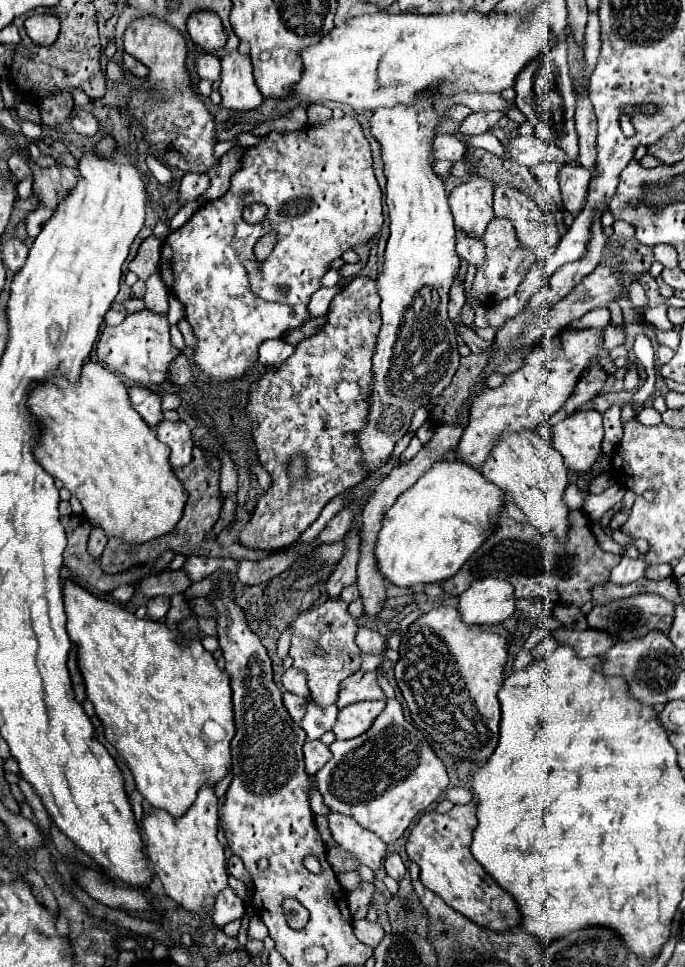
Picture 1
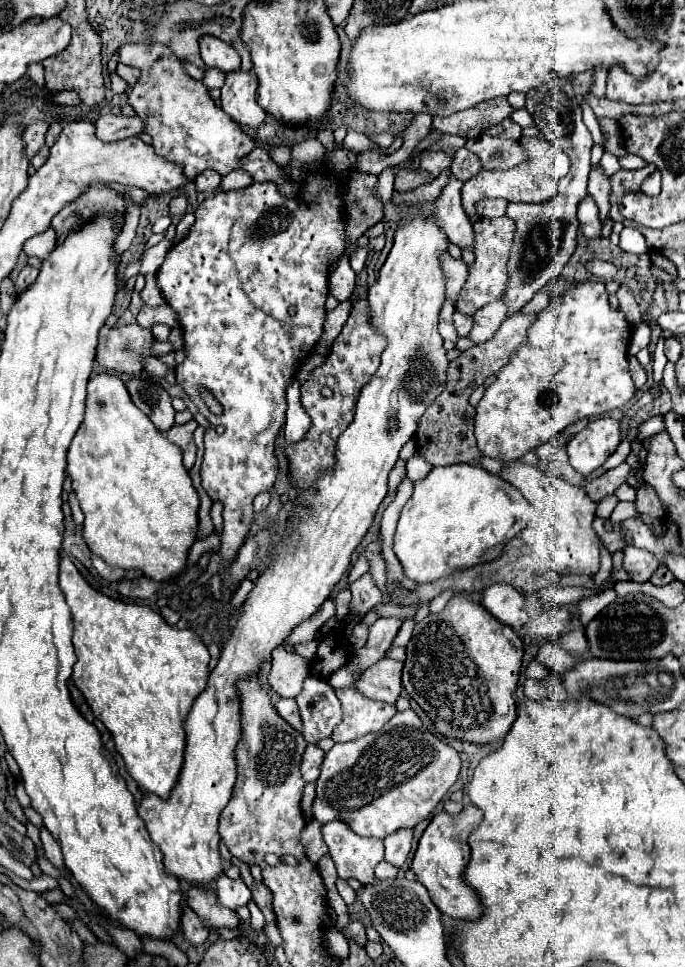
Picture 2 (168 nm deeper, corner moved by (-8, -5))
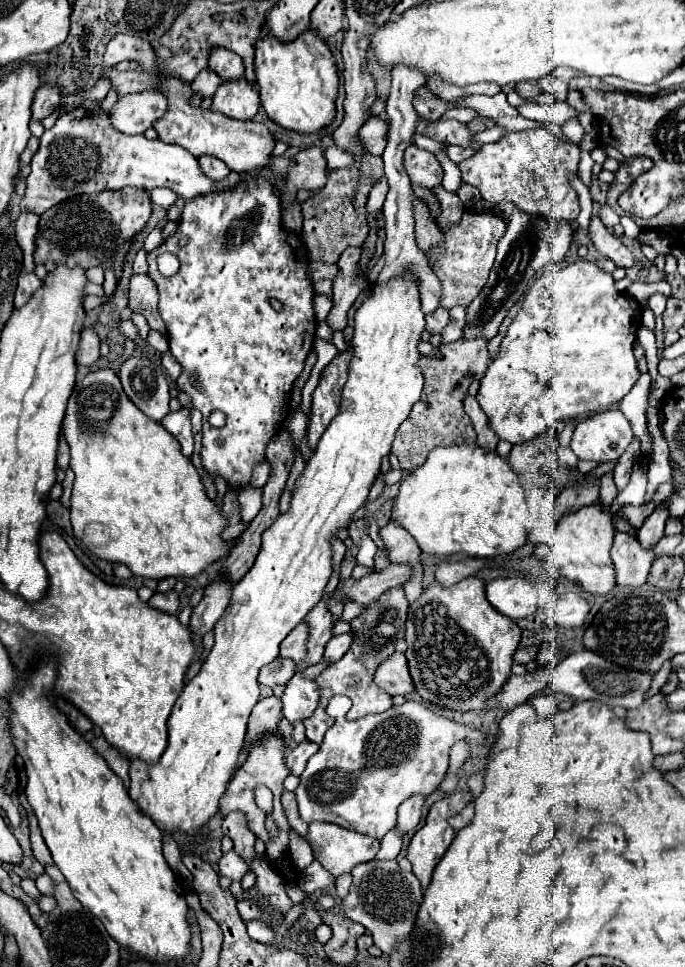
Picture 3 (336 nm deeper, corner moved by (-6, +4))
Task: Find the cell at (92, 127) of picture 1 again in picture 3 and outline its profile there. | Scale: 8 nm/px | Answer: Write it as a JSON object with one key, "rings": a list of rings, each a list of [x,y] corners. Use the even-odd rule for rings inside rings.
{"rings":[[[145,90],[139,94],[121,96],[115,106],[111,108],[109,120],[111,126],[123,134],[143,134],[147,128],[153,126],[157,118],[163,116],[167,110],[167,102],[163,94],[155,90]]]}

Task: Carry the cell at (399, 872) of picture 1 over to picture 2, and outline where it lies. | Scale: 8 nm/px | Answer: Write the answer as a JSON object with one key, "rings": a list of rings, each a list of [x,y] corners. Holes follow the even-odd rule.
{"rings":[[[399,829],[383,839],[385,843],[385,861],[393,863],[395,867],[401,867],[411,851],[411,839],[413,829]]]}

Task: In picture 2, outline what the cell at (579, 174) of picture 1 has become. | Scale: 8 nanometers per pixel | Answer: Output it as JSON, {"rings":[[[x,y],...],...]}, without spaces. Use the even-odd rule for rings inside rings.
{"rings":[[[587,195],[583,199],[583,203],[579,205],[579,229],[583,231],[583,235],[587,239],[601,237],[601,219],[599,219],[599,211],[597,211],[591,195]]]}

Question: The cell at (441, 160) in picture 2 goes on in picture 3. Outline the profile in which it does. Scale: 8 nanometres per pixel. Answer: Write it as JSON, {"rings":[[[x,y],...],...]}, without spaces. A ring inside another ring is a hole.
{"rings":[[[411,144],[409,150],[405,150],[405,170],[413,184],[425,186],[429,190],[439,186],[443,180],[443,168],[439,160],[431,152],[421,150],[415,144]]]}

